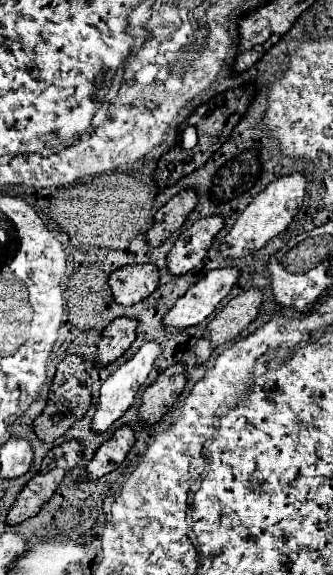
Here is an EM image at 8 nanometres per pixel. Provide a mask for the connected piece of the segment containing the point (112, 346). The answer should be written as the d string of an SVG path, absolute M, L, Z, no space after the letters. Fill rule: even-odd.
M116 318L102 330L102 338L96 344L94 366L108 366L118 360L130 344L136 340L138 322L132 318Z

